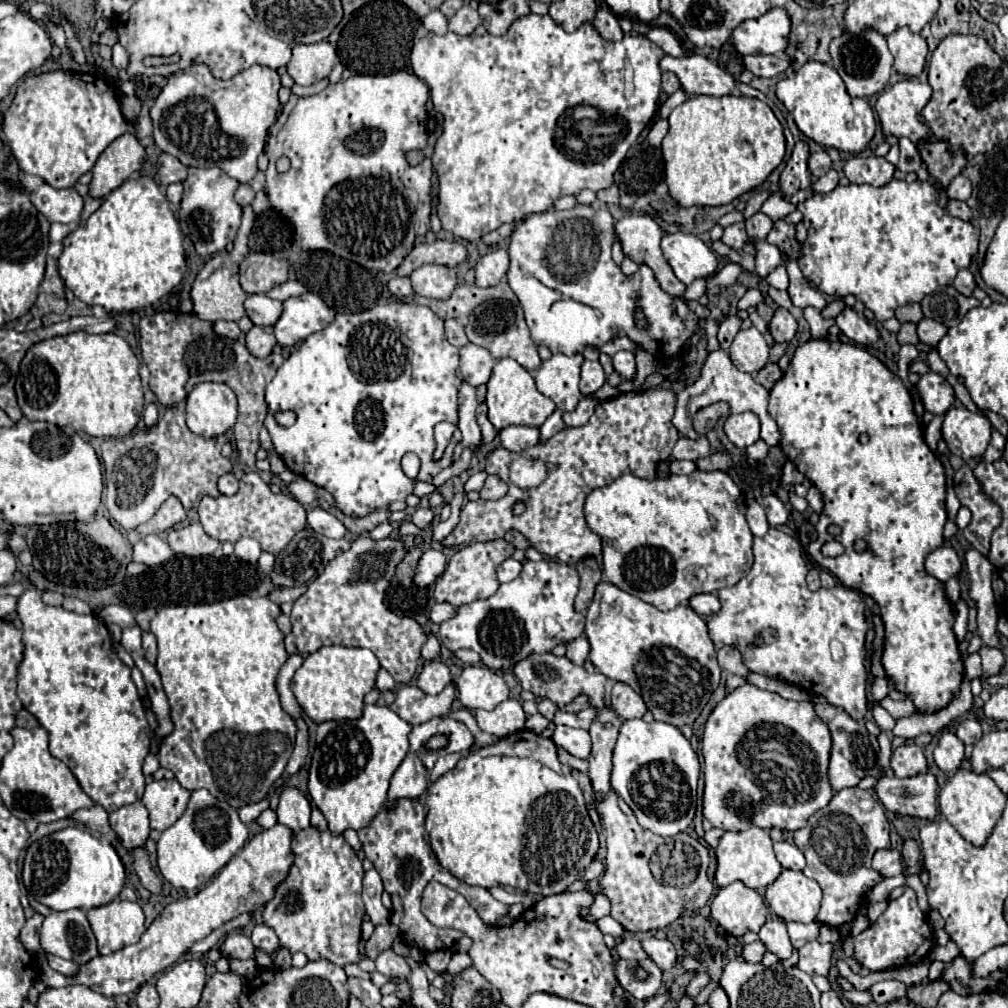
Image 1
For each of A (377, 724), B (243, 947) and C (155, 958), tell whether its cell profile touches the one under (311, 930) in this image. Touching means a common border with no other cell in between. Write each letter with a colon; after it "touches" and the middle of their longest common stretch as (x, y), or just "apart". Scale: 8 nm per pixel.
A: touches (332, 834)
B: apart
C: touches (287, 873)

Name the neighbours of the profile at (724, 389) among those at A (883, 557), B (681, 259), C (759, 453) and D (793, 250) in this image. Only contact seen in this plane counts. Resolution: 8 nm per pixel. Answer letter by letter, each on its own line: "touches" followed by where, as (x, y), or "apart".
A: touches (774, 418)
B: apart
C: touches (765, 442)
D: apart

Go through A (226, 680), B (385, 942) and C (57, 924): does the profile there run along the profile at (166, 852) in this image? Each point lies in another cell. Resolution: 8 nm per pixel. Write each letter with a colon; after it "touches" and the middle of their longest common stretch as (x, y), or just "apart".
A: touches (216, 797)
B: apart
C: apart

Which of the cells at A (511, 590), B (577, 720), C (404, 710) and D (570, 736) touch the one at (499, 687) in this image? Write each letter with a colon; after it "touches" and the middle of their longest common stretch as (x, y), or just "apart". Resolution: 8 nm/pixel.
A: touches (492, 668)
B: apart
C: touches (455, 688)
D: apart

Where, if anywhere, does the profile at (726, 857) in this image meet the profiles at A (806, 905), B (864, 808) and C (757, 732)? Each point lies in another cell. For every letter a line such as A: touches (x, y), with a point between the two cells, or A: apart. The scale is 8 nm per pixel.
A: touches (774, 880)
B: apart
C: touches (747, 829)

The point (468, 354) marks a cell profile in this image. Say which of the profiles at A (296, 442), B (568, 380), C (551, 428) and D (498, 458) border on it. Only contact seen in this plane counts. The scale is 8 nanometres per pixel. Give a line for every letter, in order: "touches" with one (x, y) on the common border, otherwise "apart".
A: touches (459, 365)
B: apart
C: apart
D: apart

